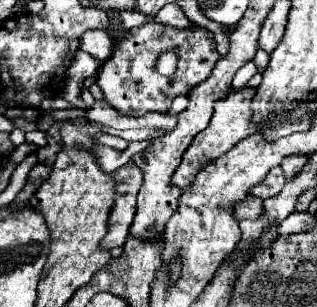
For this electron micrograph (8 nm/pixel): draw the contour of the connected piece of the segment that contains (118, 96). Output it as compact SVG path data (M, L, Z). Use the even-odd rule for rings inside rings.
M144 23L130 29L126 37L122 35L120 39L122 41L116 43L112 57L98 69L98 87L102 89L106 103L120 115L142 117L152 111L168 113L172 107L172 99L178 95L188 95L194 85L206 81L216 61L220 59L212 33L202 27L181 30L160 23ZM168 49L178 51L178 67L174 75L164 77L154 69L154 61Z

